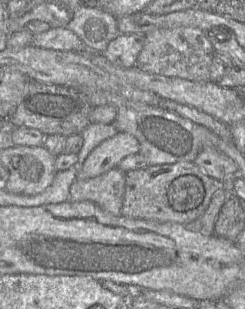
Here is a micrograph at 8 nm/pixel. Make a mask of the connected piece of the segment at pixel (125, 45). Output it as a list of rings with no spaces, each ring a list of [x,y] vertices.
[[[121,33],[113,39],[102,54],[113,64],[131,68],[136,61],[145,43],[145,34]]]

